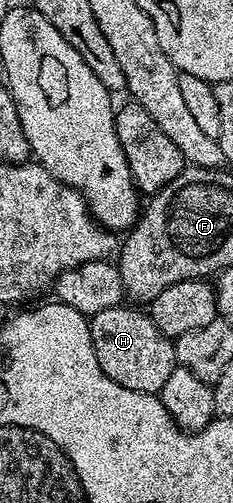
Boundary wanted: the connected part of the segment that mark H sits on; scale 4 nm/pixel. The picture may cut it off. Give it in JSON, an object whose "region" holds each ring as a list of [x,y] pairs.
{"region":[[[120,304],[105,308],[105,312],[90,315],[93,352],[97,356],[97,364],[101,364],[101,372],[105,372],[109,380],[121,384],[121,388],[133,388],[133,392],[158,395],[177,365],[175,343],[161,333],[157,324],[153,324],[150,313],[143,311],[142,314],[139,310],[142,309]]]}

